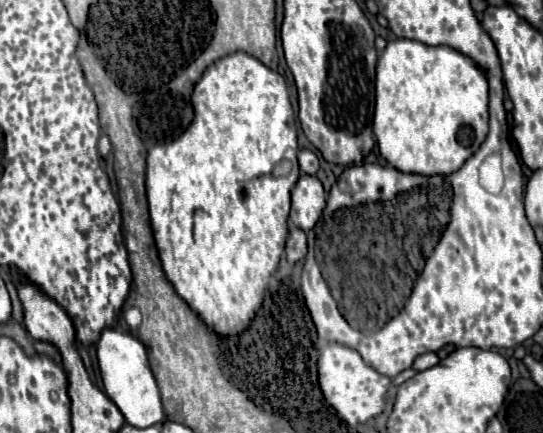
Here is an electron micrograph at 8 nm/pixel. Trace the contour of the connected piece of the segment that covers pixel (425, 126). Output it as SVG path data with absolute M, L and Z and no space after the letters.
M412 39L390 41L378 59L374 135L380 155L402 173L450 175L458 171L488 135L486 71L452 47L430 47Z

